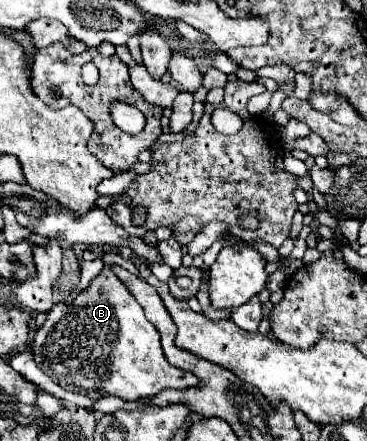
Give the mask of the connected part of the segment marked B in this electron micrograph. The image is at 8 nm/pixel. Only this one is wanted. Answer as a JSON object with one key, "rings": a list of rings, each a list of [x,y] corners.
{"rings":[[[104,267],[76,301],[58,301],[44,325],[34,333],[34,363],[62,389],[90,399],[114,395],[122,401],[154,397],[162,389],[186,389],[198,385],[198,377],[172,367],[162,351],[160,335],[146,319],[128,287]]]}

